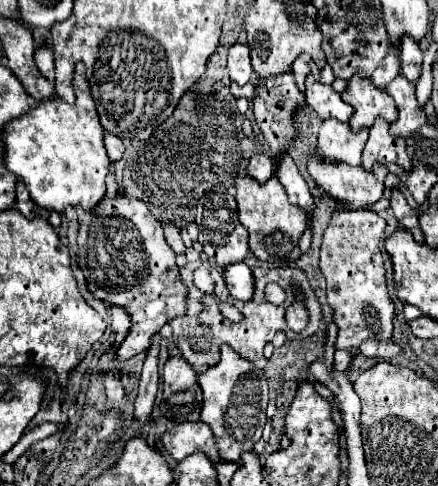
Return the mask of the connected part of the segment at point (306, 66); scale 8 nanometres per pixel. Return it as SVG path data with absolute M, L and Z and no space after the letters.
M300 56L294 66L292 66L292 74L294 74L294 82L300 88L300 92L304 92L304 80L306 76L312 72L312 60L310 56Z

